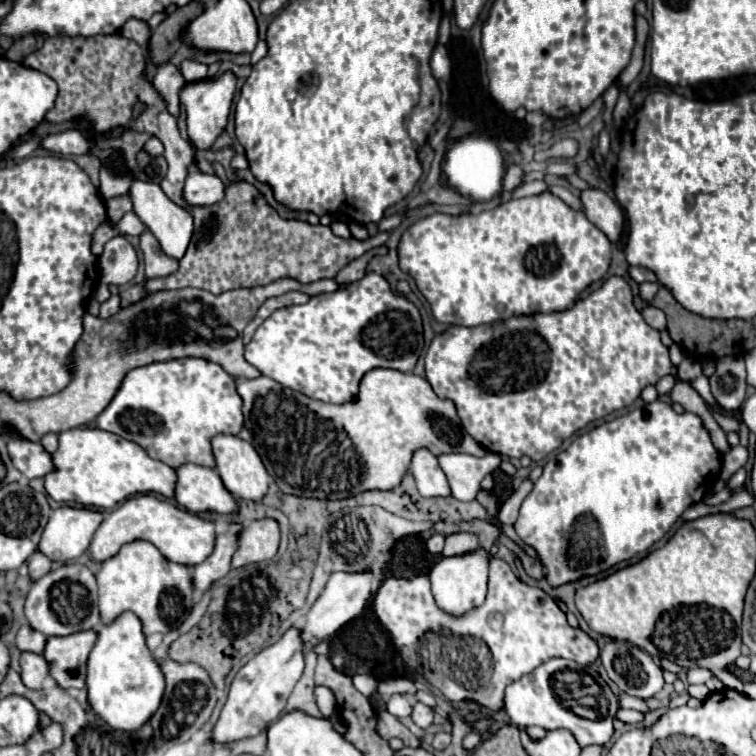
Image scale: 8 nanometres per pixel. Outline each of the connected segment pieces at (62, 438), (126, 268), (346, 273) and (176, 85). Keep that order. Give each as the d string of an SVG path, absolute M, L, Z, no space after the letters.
M75 427L59 433L59 447L51 455L53 471L45 475L45 491L55 501L83 507L111 509L135 493L161 493L173 497L175 471L151 459L143 447L97 427Z
M117 235L105 243L103 255L99 257L101 281L107 285L125 285L137 273L137 253L131 243Z
M367 251L361 257L357 257L351 263L347 263L337 275L339 285L347 285L347 283L353 283L353 281L361 279L365 275L365 271L367 271L367 263L369 263L371 257L373 257L373 251Z
M165 63L157 69L155 73L155 79L153 79L153 85L157 89L157 93L161 95L161 99L165 101L167 105L167 111L173 115L173 117L179 117L181 113L181 89L185 87L185 79L183 75L179 73L179 69L171 63Z

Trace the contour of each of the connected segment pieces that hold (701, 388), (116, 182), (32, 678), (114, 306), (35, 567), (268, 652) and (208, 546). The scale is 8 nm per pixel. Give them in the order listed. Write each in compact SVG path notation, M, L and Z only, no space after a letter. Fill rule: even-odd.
M701 375L701 377L693 379L693 381L691 381L691 385L699 391L699 395L705 399L705 403L709 403L709 405L716 405L711 389L709 389L709 381L707 381L707 377L705 377L705 375Z
M101 169L99 171L99 179L101 179L101 185L99 185L99 191L105 199L113 199L113 197L121 197L127 193L129 189L129 183L131 179L123 179L123 177L113 177L107 173L107 169Z
M23 651L19 663L21 663L21 681L23 681L23 685L29 687L29 689L41 689L43 679L49 675L47 661L43 659L43 655Z
M111 295L105 303L101 303L101 313L99 313L99 317L107 319L107 317L115 315L119 309L121 309L121 299L119 299L119 295Z
M35 551L29 559L29 577L31 579L39 579L43 577L47 571L51 569L51 561L41 553L41 551Z
M297 627L287 629L277 643L259 651L249 663L245 663L229 689L229 697L225 707L221 709L221 717L213 729L213 739L219 743L229 743L245 737L253 737L261 733L277 715L283 711L287 697L303 675L305 669L305 643L303 631Z
M135 495L115 507L99 525L99 531L95 531L95 539L91 541L91 557L95 561L105 561L121 549L121 545L145 539L151 541L163 557L167 557L173 563L181 563L187 567L195 567L207 559L215 547L215 523L205 521L203 517L185 511L183 507L159 499L157 495Z

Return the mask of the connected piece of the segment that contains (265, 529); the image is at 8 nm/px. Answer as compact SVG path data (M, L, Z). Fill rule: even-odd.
M255 519L245 525L239 537L239 547L233 555L233 567L267 561L275 557L279 547L279 525L275 519Z

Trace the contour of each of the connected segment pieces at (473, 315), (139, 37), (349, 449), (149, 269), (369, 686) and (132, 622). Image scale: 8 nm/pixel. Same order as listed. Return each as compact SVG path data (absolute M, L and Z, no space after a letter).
M549 191L507 201L477 215L465 213L451 217L435 213L413 223L399 243L399 267L415 279L419 291L431 303L435 319L463 327L503 321L513 315L569 309L585 287L607 273L609 263L609 239L585 217L585 213L571 209Z
M129 19L129 21L119 29L119 35L121 35L121 37L131 37L131 39L135 39L137 43L143 45L143 49L147 49L147 41L149 41L149 37L151 37L151 31L149 31L149 27L147 27L145 21L141 21L141 19Z
M371 369L363 375L359 383L359 393L353 401L333 405L297 391L287 391L277 381L269 377L239 379L237 393L243 399L245 427L251 431L251 445L259 453L265 469L275 479L283 493L297 497L317 497L317 499L347 499L369 489L395 489L401 477L409 469L409 461L415 449L425 447L433 455L443 451L459 451L475 457L483 457L487 451L471 439L455 413L451 401L439 399L429 381L413 373L401 373L395 369Z
M145 229L142 232L139 237L139 245L141 245L141 251L143 251L143 259L145 259L145 277L147 279L165 277L165 275L171 275L175 271L177 261L167 257L161 251L159 241L155 239L150 230Z
M357 674L352 677L355 688L366 697L370 697L377 689L377 680L368 674Z
M121 613L113 623L105 625L97 633L95 647L87 661L87 693L93 711L105 723L113 729L135 731L135 727L141 727L157 711L163 687L163 675L145 645L143 627L135 613Z

